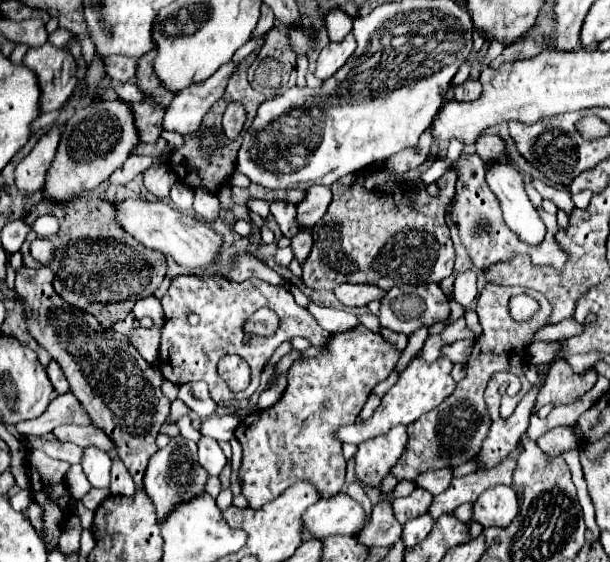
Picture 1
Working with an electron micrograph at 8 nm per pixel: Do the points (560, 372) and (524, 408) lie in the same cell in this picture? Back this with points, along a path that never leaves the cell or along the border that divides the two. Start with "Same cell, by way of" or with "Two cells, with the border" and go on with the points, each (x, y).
Two cells, with the border (532, 412), (535, 408), (537, 395), (545, 386), (547, 375), (553, 366), (554, 360)

